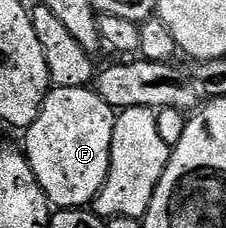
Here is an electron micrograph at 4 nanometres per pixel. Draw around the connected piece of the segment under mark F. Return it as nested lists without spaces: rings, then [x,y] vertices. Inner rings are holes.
[[[91,87],[66,88],[57,91],[44,117],[31,129],[32,153],[42,174],[42,182],[46,182],[50,194],[61,209],[87,209],[104,189],[110,170],[110,150],[114,142],[117,115],[117,109],[111,108]]]

